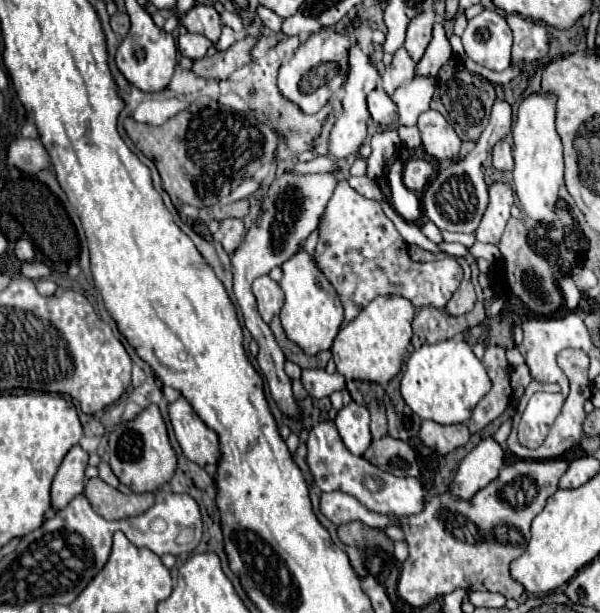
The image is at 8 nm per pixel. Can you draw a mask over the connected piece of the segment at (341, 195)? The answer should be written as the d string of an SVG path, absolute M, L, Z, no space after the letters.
M338 181L326 205L314 257L344 305L344 325L378 295L400 295L410 299L414 307L442 309L462 281L462 267L454 257L434 263L412 261L406 241L384 215L380 203L356 193L348 181Z

